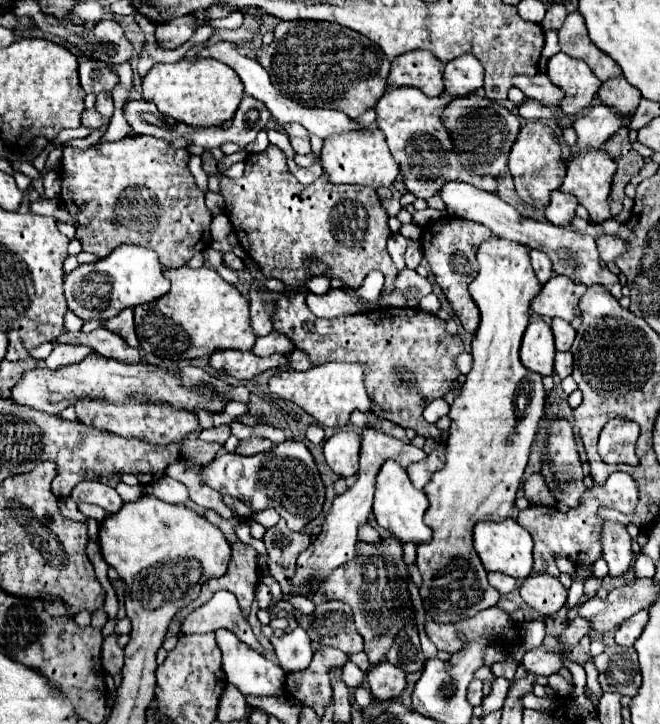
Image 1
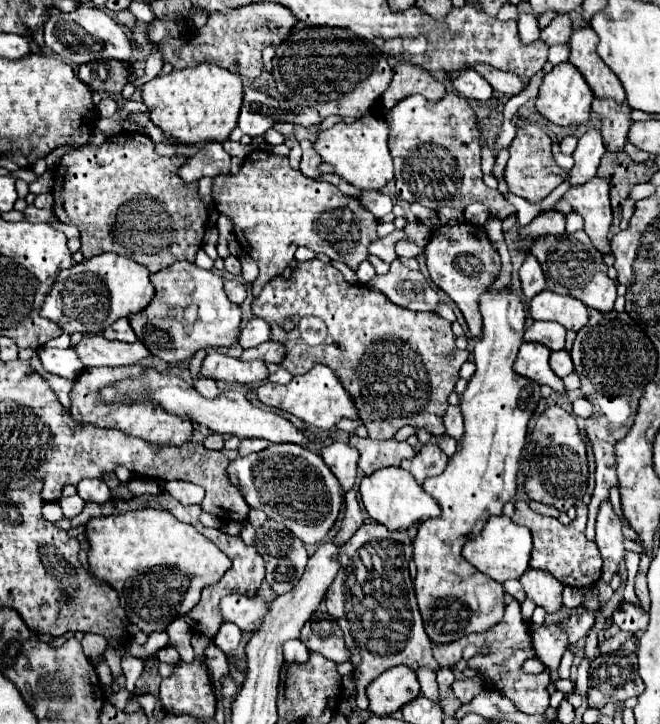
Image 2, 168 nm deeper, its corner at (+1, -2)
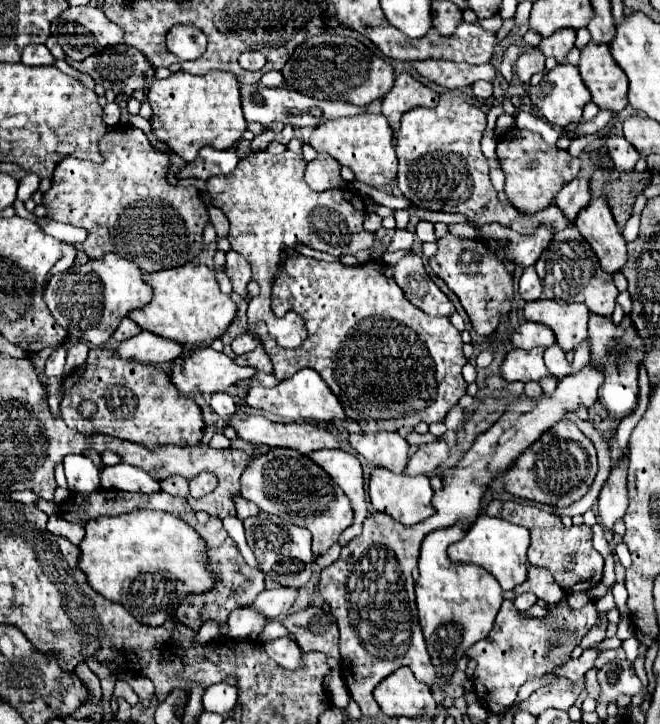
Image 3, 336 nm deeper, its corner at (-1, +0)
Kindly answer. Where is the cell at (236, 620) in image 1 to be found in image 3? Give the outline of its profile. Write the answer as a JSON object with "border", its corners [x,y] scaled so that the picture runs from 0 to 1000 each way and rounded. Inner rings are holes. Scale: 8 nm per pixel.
{"border":[[[417,812],[417,815],[398,815],[389,829],[383,831],[383,840],[398,845],[405,856],[417,856],[423,848],[435,845],[450,826],[450,812]]]}

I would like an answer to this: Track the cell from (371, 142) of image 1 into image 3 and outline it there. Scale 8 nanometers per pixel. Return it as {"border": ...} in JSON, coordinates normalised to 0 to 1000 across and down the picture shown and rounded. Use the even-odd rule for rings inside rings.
{"border":[[[547,157],[532,163],[511,163],[498,166],[492,171],[483,171],[471,182],[468,199],[480,210],[495,210],[508,221],[514,221],[517,229],[529,229],[538,238],[538,246],[577,260],[583,254],[592,254],[602,243],[602,215],[595,204],[595,180],[589,177],[580,157]]]}

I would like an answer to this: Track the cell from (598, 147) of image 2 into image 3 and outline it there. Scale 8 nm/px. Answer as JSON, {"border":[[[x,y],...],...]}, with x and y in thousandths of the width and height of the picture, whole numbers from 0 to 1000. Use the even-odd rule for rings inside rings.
{"border":[[[871,246],[844,268],[841,282],[850,287],[850,293],[856,293],[856,301],[871,309],[874,293],[880,293],[886,282],[892,282],[892,273],[892,251],[886,246]]]}

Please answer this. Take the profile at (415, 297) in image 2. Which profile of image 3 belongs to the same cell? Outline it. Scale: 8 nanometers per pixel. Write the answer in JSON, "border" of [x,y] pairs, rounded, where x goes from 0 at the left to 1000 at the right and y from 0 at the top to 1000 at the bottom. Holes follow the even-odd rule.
{"border":[[[617,348],[598,367],[598,390],[611,398],[614,409],[626,423],[638,425],[653,436],[686,434],[686,417],[665,401],[665,395],[650,384],[641,359],[629,348]]]}

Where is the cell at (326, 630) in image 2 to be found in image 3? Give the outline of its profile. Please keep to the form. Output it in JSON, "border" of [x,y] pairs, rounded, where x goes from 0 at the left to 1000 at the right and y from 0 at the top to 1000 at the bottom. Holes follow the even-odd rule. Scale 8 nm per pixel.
{"border":[[[465,840],[447,848],[438,848],[429,856],[438,878],[456,892],[459,901],[489,901],[495,906],[514,909],[514,870],[511,859],[489,840]]]}

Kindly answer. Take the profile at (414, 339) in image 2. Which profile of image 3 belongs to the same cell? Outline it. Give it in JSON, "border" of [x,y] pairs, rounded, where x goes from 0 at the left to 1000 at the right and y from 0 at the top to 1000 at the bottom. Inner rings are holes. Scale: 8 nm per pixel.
{"border":[[[438,351],[426,376],[414,387],[411,428],[420,439],[432,436],[438,428],[456,434],[468,464],[453,481],[435,483],[417,475],[402,445],[389,448],[389,461],[414,500],[414,517],[423,525],[435,525],[456,508],[474,508],[514,550],[526,577],[541,580],[550,597],[595,597],[608,588],[632,588],[635,583],[671,583],[708,536],[698,517],[698,508],[708,503],[698,483],[698,461],[680,439],[656,439],[629,425],[595,387],[595,373],[589,370],[586,381],[580,365],[586,362],[559,359],[550,367],[523,367],[517,362],[486,362],[456,351]]]}

